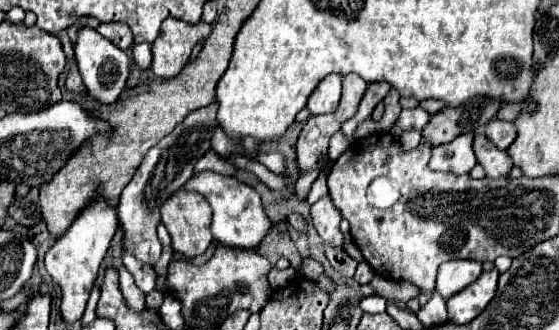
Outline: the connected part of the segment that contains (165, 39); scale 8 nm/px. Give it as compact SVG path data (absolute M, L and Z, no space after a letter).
M165 19L161 25L161 33L151 45L153 51L153 63L151 71L159 79L171 79L181 73L181 69L187 65L193 47L199 39L207 37L211 33L211 25L203 19L195 25L183 23L177 19Z

